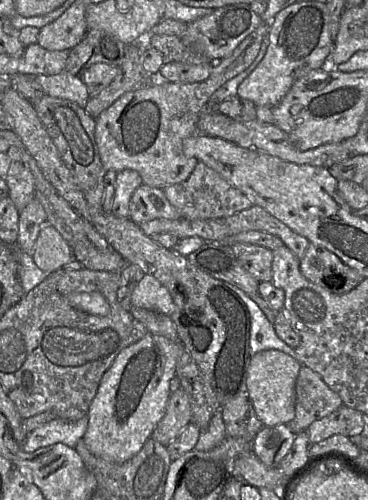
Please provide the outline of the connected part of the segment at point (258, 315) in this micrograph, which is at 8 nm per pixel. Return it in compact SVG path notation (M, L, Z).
M231 285L231 289L244 301L250 312L251 357L258 352L275 349L297 359L295 350L277 336L273 324L267 319L265 313L260 309L257 303L239 287Z

